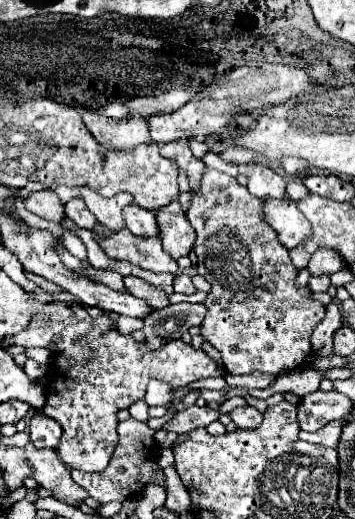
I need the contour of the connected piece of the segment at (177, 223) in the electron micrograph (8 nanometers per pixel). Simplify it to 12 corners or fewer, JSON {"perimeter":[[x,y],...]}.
{"perimeter":[[180,203],[156,211],[164,251],[174,259],[194,247]]}

